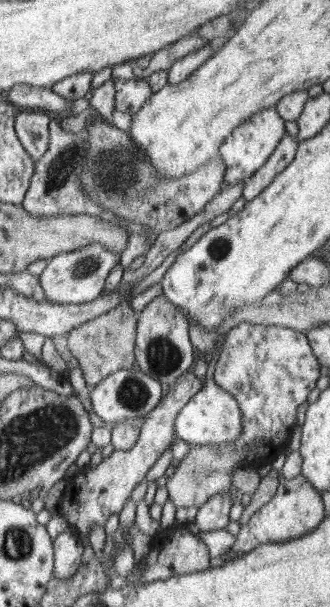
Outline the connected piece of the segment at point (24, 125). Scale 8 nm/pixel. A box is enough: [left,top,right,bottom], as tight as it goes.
[16,110,51,160]

